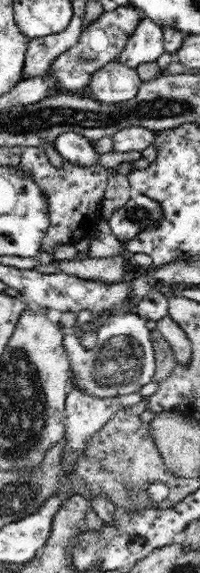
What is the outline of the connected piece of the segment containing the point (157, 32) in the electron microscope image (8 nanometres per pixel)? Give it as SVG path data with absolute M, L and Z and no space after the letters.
M143 17L121 53L119 63L130 69L137 69L143 63L156 61L166 53L163 31L164 29L155 21L149 17Z

